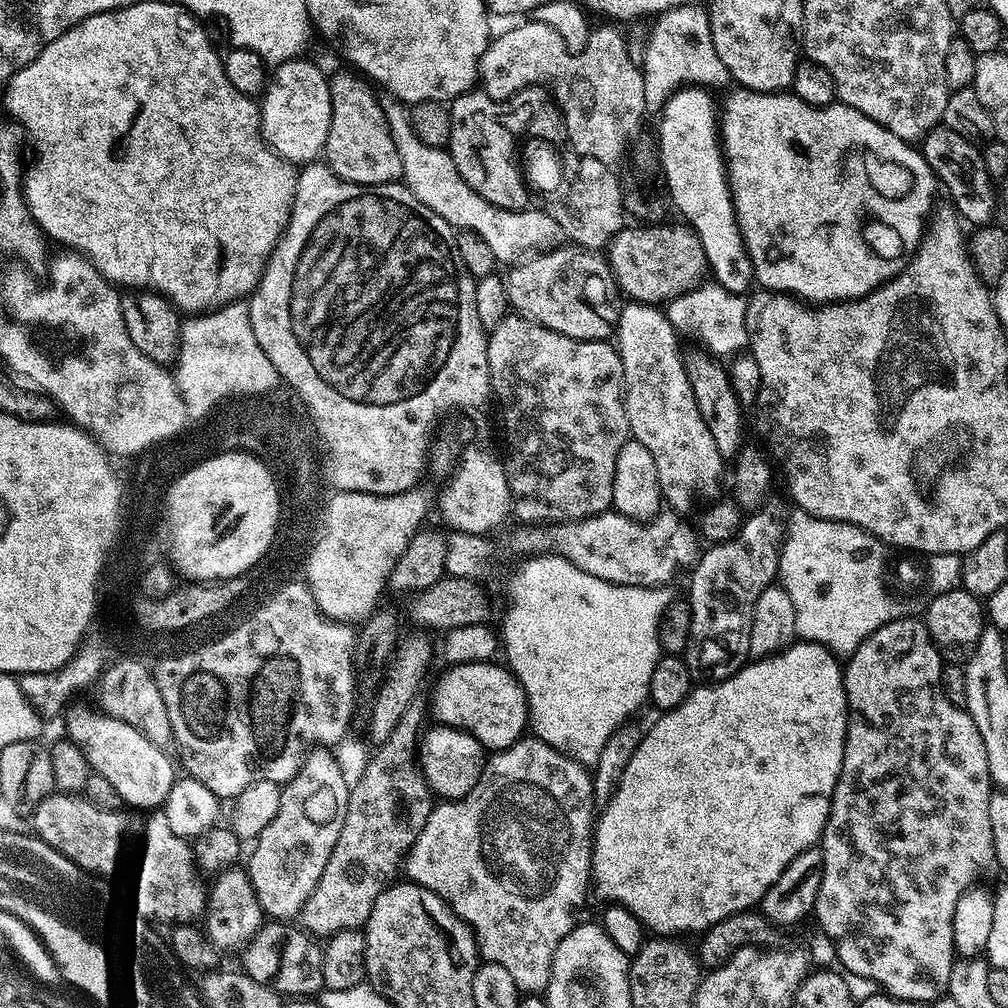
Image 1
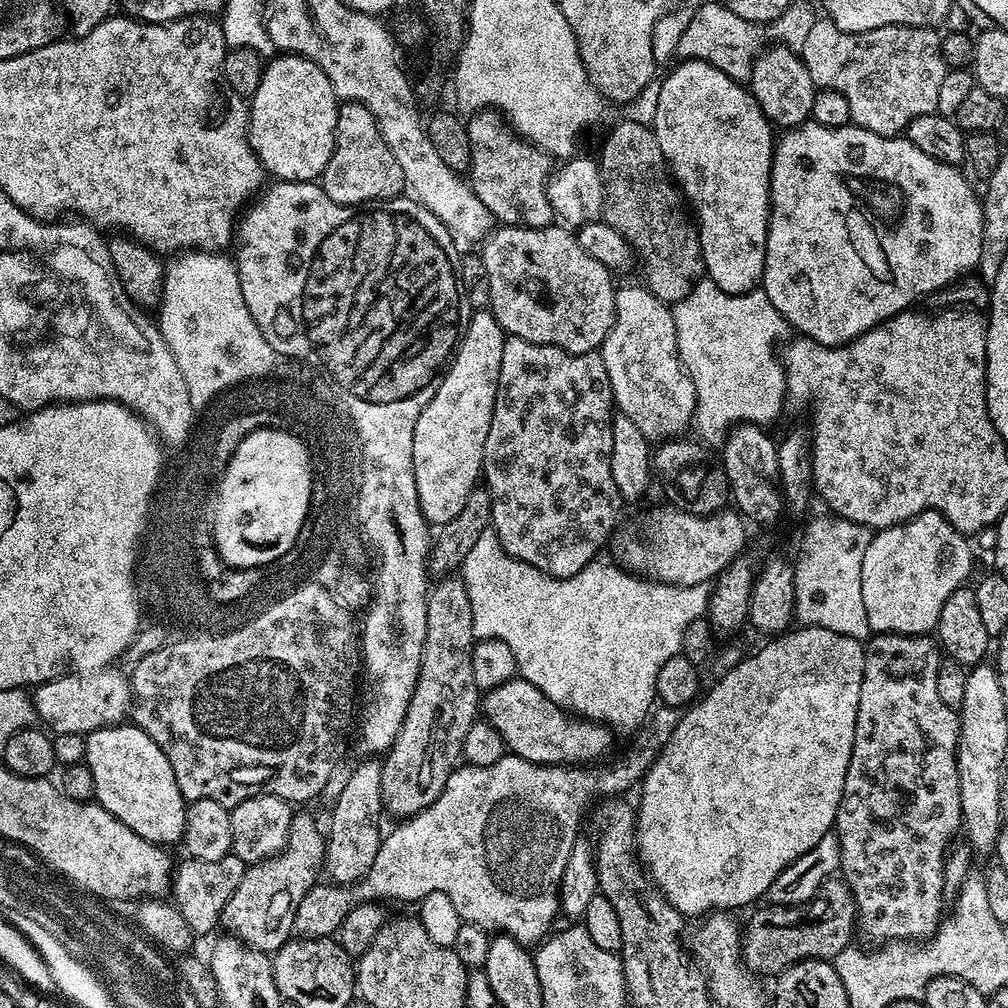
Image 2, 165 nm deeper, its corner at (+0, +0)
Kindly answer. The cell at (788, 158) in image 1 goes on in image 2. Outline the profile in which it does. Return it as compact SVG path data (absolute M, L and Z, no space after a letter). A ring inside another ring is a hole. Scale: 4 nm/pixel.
M805 122L787 129L784 136L775 141L772 150L772 173L768 183L768 233L766 234L766 258L762 290L770 298L770 302L778 310L778 314L789 325L797 328L797 333L807 339L837 348L839 344L849 344L862 333L869 332L873 326L897 316L899 312L911 309L912 304L923 292L936 292L948 287L953 280L975 269L982 254L983 244L983 210L978 192L968 185L966 177L960 173L959 167L943 164L930 154L922 154L906 138L879 136L865 128L845 126L827 128L821 124Z

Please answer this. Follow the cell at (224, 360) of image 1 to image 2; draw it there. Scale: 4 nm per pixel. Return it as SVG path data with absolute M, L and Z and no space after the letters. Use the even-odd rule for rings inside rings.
M184 250L176 258L166 268L158 331L186 378L190 400L199 403L207 392L242 374L266 374L278 357L246 310L235 263L212 250Z

